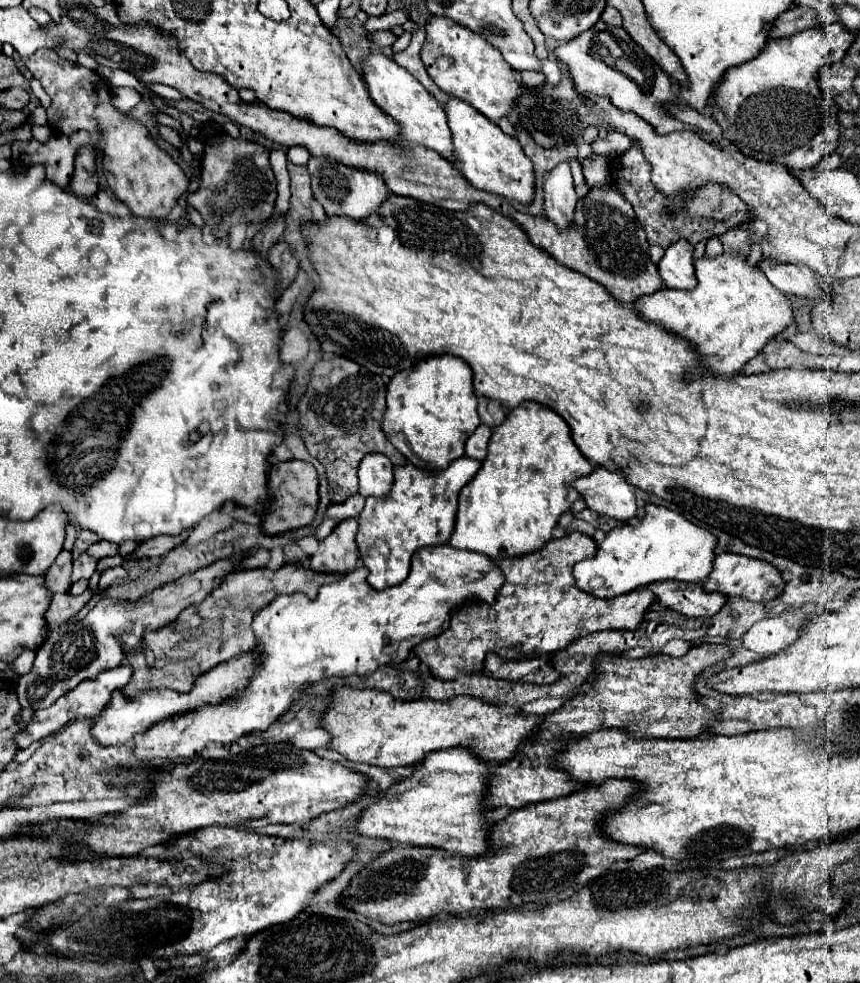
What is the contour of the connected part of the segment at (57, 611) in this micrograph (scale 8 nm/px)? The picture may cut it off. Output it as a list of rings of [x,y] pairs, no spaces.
[[[84,591],[78,597],[72,597],[70,593],[56,593],[50,601],[50,607],[46,609],[46,623],[48,625],[62,625],[64,621],[68,621],[70,617],[74,617],[92,597],[92,591]]]

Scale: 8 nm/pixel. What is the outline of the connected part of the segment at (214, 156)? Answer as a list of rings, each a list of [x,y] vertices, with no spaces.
[[[224,135],[222,141],[218,141],[218,137],[206,145],[204,149],[204,181],[200,183],[198,191],[192,193],[188,197],[188,203],[194,205],[202,217],[204,217],[204,223],[214,231],[214,233],[222,233],[222,235],[228,235],[228,229],[232,225],[238,225],[242,221],[248,221],[248,223],[264,223],[272,211],[274,211],[274,201],[276,201],[276,177],[274,177],[274,171],[270,167],[270,161],[268,161],[268,149],[256,141],[250,141],[250,139],[244,139],[244,137],[230,137],[230,135]]]

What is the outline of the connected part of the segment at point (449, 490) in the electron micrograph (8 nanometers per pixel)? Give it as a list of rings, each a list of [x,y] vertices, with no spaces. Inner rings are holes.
[[[460,457],[444,471],[418,469],[410,463],[394,467],[392,497],[368,497],[358,517],[356,545],[362,563],[370,569],[368,583],[376,589],[388,589],[402,583],[410,573],[410,559],[416,549],[446,545],[454,531],[456,505],[460,489],[472,481],[480,461]]]

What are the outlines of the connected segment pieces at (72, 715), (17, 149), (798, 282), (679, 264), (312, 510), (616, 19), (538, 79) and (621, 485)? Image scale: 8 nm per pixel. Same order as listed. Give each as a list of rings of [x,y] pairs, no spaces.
[[[124,663],[124,665],[120,665],[120,667],[112,669],[112,671],[110,671],[110,669],[108,669],[108,671],[102,671],[102,673],[100,673],[96,679],[92,679],[92,681],[80,683],[80,687],[68,691],[68,695],[64,695],[64,697],[60,697],[56,703],[52,703],[52,707],[48,707],[48,709],[38,709],[38,711],[34,713],[34,717],[30,719],[30,723],[12,737],[14,743],[16,743],[20,749],[24,749],[24,747],[30,747],[34,741],[42,741],[44,737],[56,733],[60,727],[64,727],[66,723],[70,723],[72,719],[88,719],[88,717],[94,717],[96,713],[100,713],[100,711],[104,709],[104,705],[108,705],[110,693],[112,693],[114,689],[124,687],[124,685],[130,681],[130,675],[132,675],[132,667]]]
[[[76,131],[70,137],[62,133],[52,133],[52,137],[46,143],[40,143],[36,139],[14,141],[12,161],[24,165],[44,163],[48,179],[66,189],[74,173],[74,157],[78,147],[86,147],[90,143],[94,141],[88,131]]]
[[[764,259],[760,263],[760,267],[768,281],[784,293],[792,293],[792,295],[800,295],[800,297],[812,297],[812,299],[820,299],[826,295],[826,291],[822,289],[822,277],[818,277],[808,267],[778,263],[772,259]]]
[[[684,239],[672,243],[664,251],[664,257],[658,263],[658,271],[668,289],[696,287],[696,277],[694,277],[694,267],[692,267],[692,251],[694,251],[694,247]]]
[[[298,459],[276,463],[270,469],[268,485],[274,495],[274,501],[272,501],[270,511],[264,513],[264,523],[262,523],[264,533],[278,535],[278,533],[306,527],[314,521],[316,511],[318,511],[318,503],[320,503],[320,495],[318,495],[318,473],[312,463],[298,461]]]
[[[606,5],[604,13],[602,13],[602,21],[608,23],[608,25],[612,25],[612,27],[620,27],[622,25],[622,17],[620,17],[618,9],[614,9],[612,5]]]
[[[526,71],[526,73],[522,73],[522,85],[526,89],[530,89],[530,91],[540,89],[544,83],[546,83],[546,77],[542,73],[538,73],[538,71]]]
[[[596,467],[590,475],[580,477],[572,483],[574,489],[588,503],[588,509],[598,511],[620,521],[630,521],[636,517],[636,489],[624,473],[608,471],[606,467]]]

